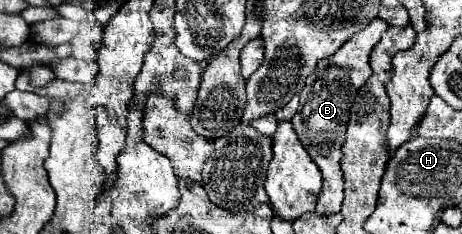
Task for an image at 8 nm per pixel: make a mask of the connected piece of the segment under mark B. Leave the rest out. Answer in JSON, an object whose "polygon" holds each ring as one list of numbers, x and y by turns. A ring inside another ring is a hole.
{"polygon":[[372,19,366,29,358,31,356,35,352,35,352,39,348,39,338,51,336,55,330,55,326,59,322,59,314,73,308,75,302,91,300,91,300,109,296,111,296,115,292,117,292,127,300,139,300,143,304,145,304,149,310,153,312,161,320,167,322,171,322,179,324,179,324,187,316,205,316,213,338,213,342,207,342,187,344,187,344,179,342,179,342,169,340,169,340,161,342,161,342,143,346,137,346,127,348,127,348,119,350,119,350,107,352,101,358,93,358,89,366,83,366,79,372,75,368,57,372,47,380,41,380,35,388,29,388,23,382,19]]}

